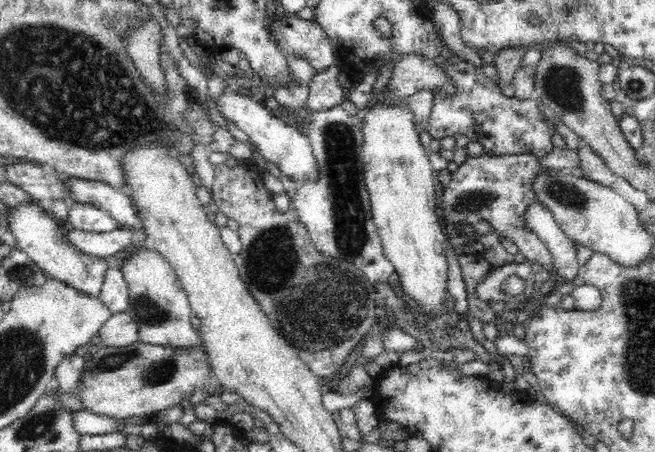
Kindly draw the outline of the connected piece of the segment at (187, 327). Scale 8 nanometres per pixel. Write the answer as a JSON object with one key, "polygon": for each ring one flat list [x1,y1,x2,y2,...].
{"polygon":[[147,246,136,250,128,260,122,262,123,277,129,292,129,307,126,312,139,329,138,341,151,345,170,347,199,347,203,344,201,334,192,328,191,306,187,292,172,266,156,251]]}

